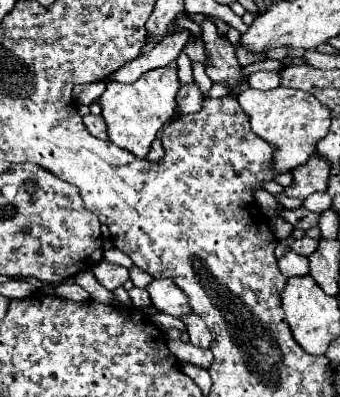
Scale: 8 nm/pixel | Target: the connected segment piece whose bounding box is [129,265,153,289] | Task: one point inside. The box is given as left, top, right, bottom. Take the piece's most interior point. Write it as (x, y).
(140, 279)

